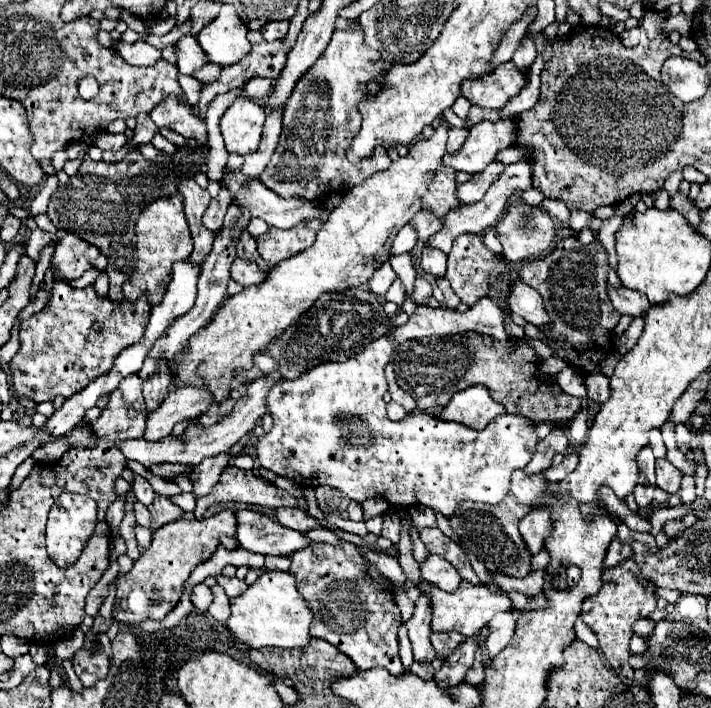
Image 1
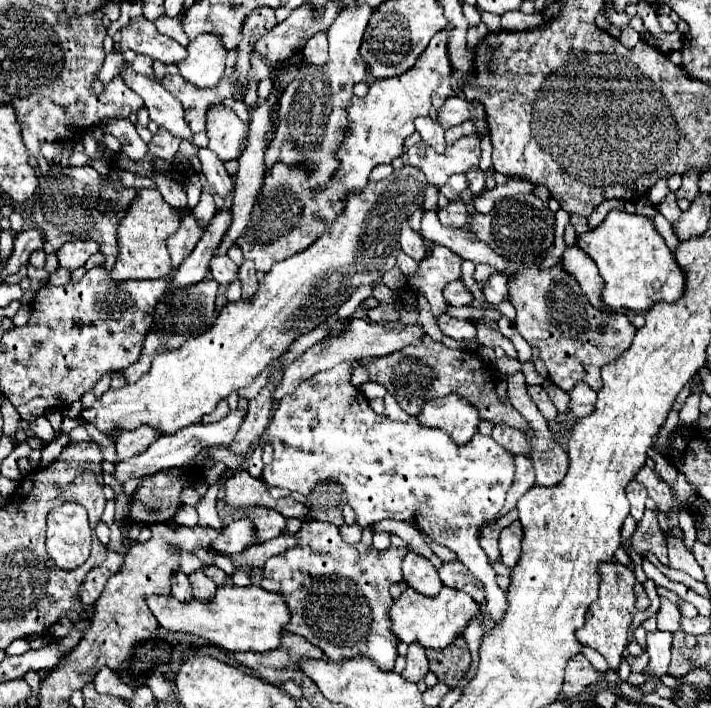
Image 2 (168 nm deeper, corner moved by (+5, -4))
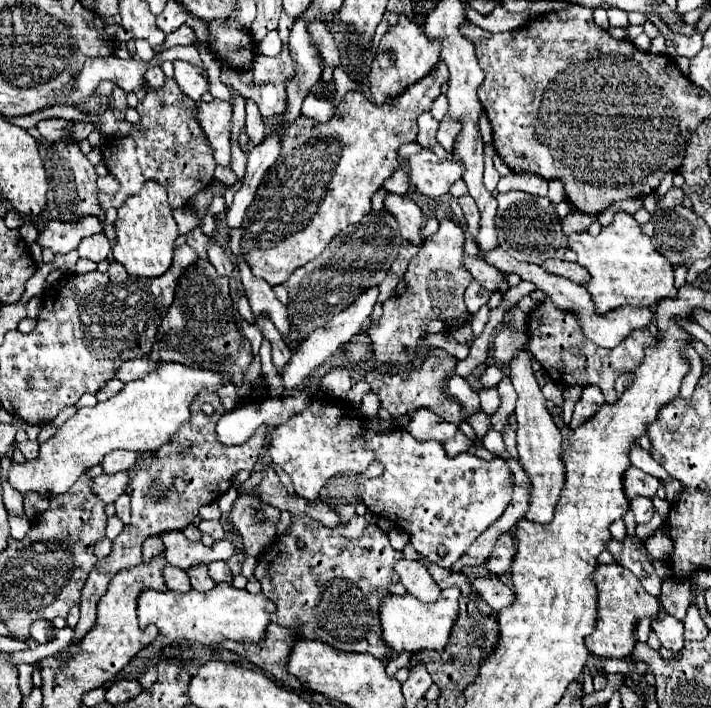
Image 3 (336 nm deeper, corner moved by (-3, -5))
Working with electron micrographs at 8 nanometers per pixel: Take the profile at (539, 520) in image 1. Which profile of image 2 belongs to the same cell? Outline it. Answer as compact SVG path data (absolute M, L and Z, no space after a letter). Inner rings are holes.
M518 520L512 522L510 526L502 528L502 532L500 532L500 552L502 552L502 564L504 566L512 568L520 560L522 536L524 536L524 528Z

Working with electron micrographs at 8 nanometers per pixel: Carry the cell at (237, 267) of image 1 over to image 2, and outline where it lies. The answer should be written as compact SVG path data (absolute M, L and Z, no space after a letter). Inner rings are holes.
M220 256L220 258L212 260L212 278L218 284L228 286L238 280L238 266L228 256Z

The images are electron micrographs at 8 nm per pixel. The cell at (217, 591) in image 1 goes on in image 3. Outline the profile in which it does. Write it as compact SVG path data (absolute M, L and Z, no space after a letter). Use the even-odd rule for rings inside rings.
M198 565L198 567L192 567L188 569L188 577L190 577L190 585L192 589L196 591L206 591L206 589L212 589L216 583L208 577L208 569L204 565Z

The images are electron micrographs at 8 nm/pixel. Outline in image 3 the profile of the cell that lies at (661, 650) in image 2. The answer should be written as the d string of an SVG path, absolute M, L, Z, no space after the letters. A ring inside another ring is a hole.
M664 615L662 619L652 619L652 629L656 635L660 635L660 641L666 649L672 649L672 651L682 651L684 647L684 625L682 621L670 617L670 615Z

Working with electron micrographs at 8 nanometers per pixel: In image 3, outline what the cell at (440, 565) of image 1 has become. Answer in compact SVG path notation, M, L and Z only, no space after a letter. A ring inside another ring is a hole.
M400 559L394 565L394 571L398 573L400 583L406 587L406 591L414 595L416 599L424 603L432 603L440 595L440 587L434 583L430 573L426 571L426 565L422 565L420 561Z

